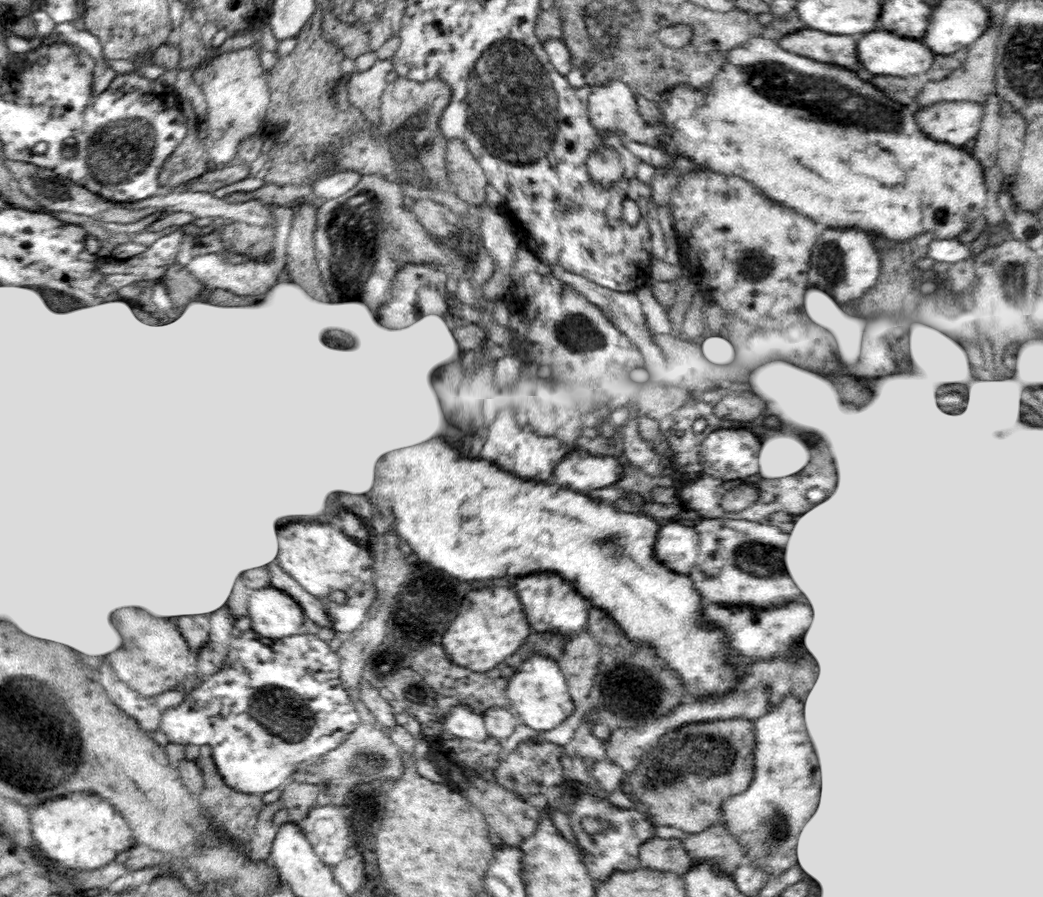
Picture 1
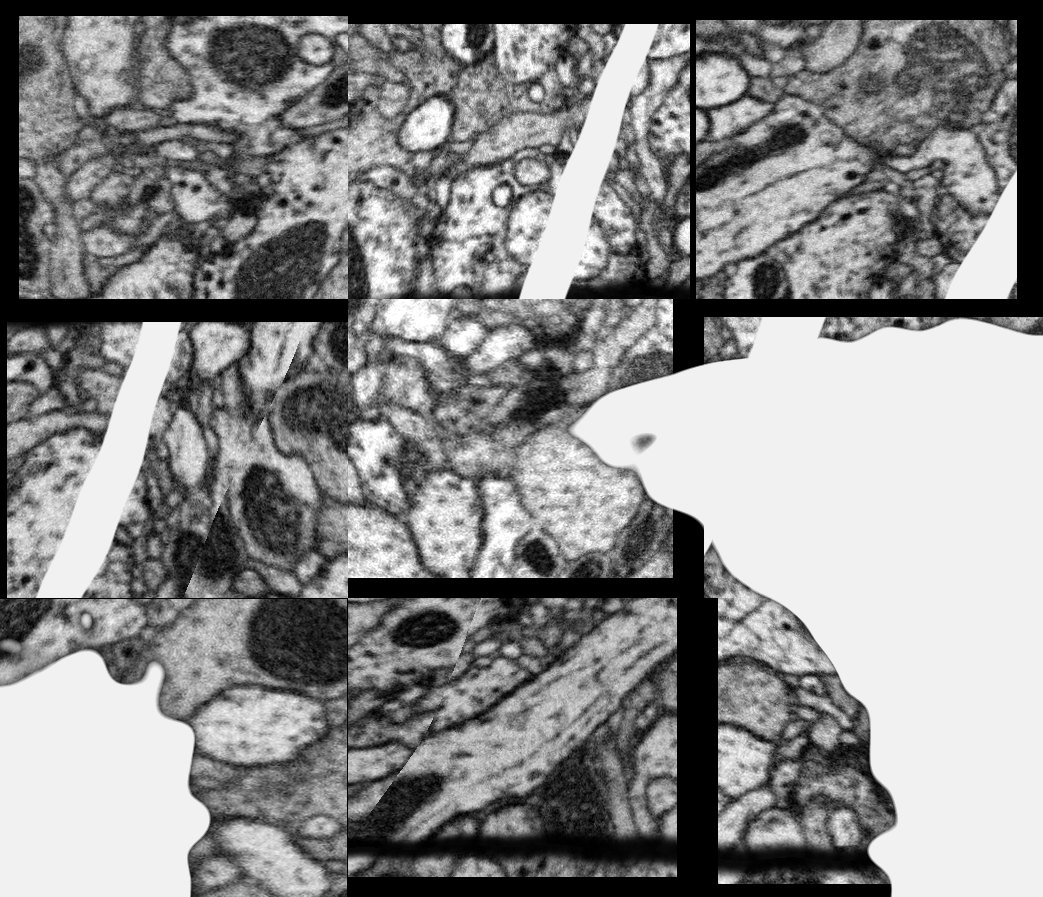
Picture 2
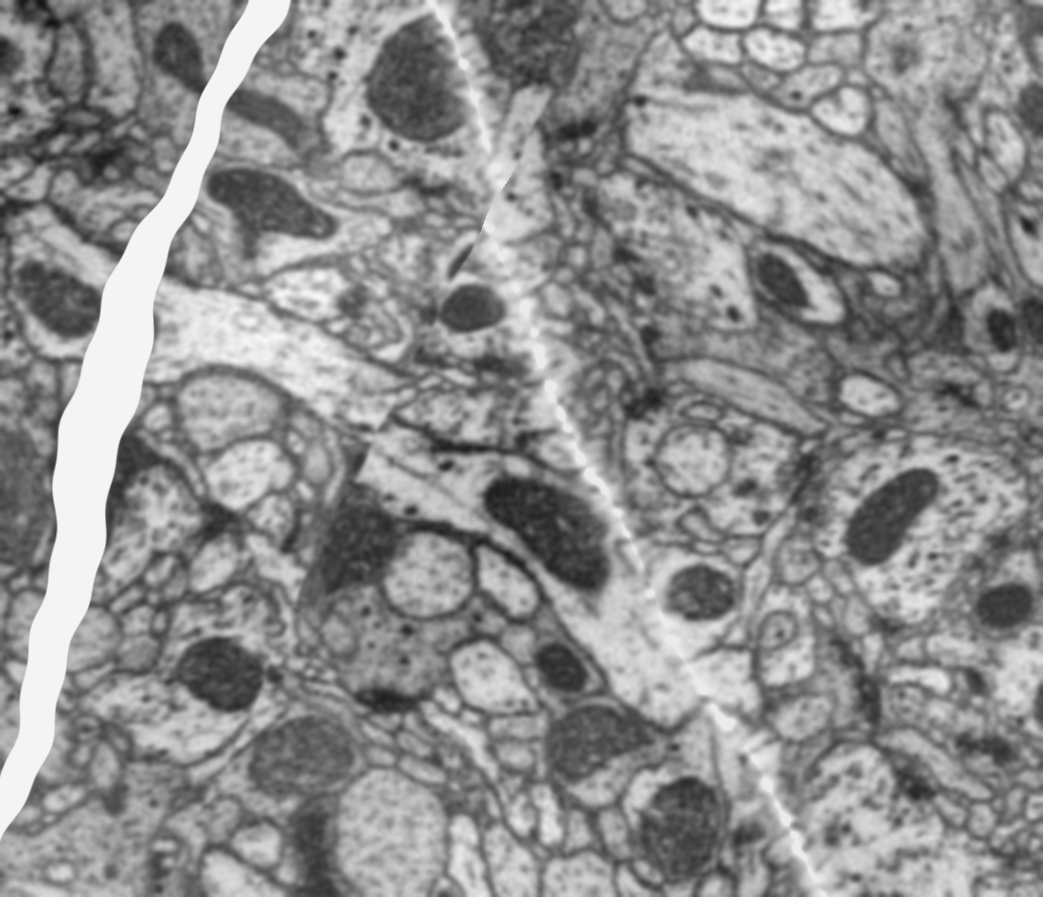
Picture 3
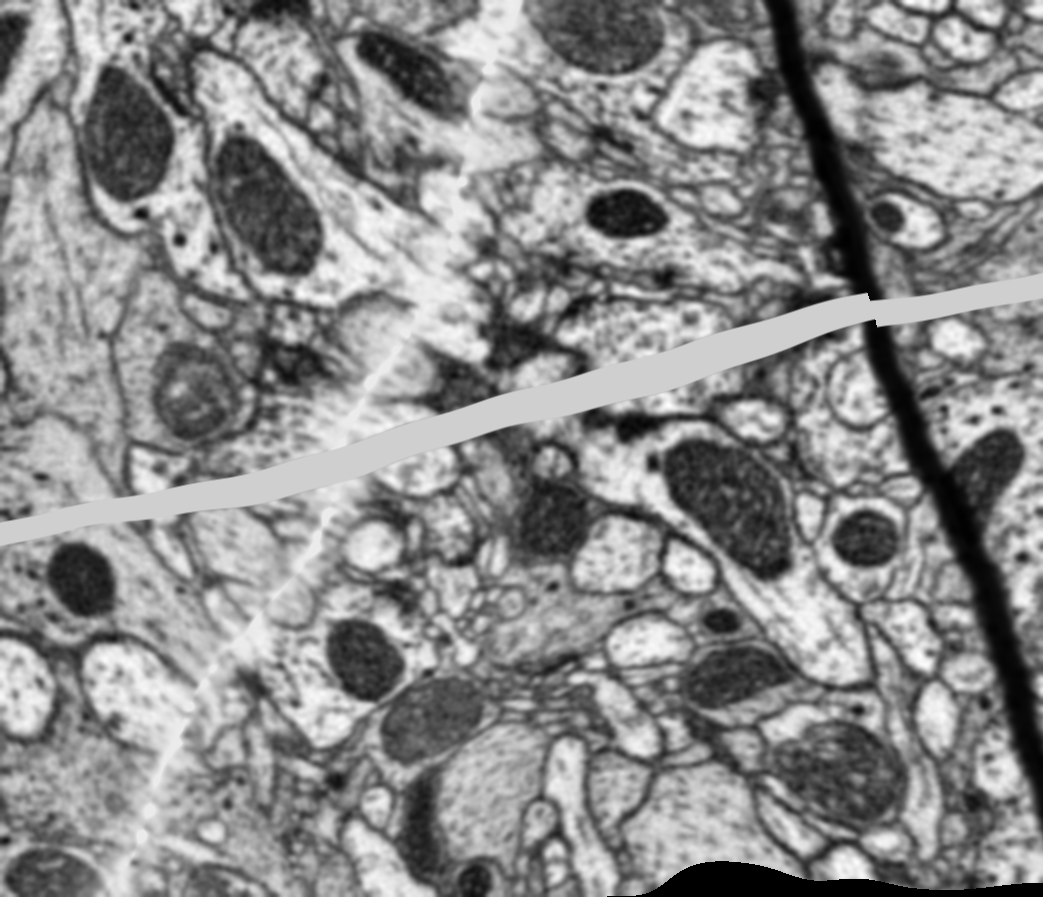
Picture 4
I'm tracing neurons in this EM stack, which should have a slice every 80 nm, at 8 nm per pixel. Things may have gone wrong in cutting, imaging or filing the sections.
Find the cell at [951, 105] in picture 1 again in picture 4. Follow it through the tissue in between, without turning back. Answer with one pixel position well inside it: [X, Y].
[1033, 90]

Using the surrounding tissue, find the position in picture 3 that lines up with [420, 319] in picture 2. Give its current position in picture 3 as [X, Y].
[480, 686]

